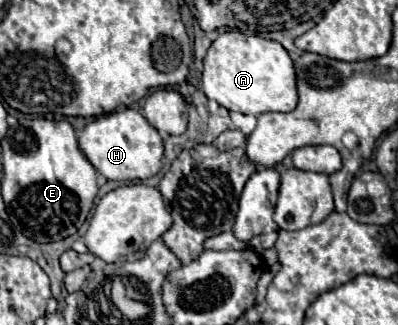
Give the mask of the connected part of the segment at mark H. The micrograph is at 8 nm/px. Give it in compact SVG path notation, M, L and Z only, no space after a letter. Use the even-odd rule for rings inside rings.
M125 108L121 112L111 112L91 120L79 134L79 146L89 162L107 180L147 180L161 170L163 138L143 118L143 114L133 108Z

